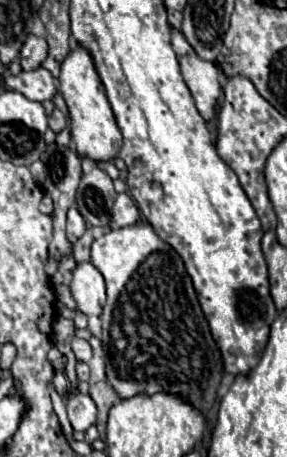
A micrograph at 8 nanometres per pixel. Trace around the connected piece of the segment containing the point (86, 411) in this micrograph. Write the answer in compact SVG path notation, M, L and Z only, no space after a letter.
M78 393L68 401L66 409L74 431L86 431L90 425L96 423L96 405L90 399L90 395Z

